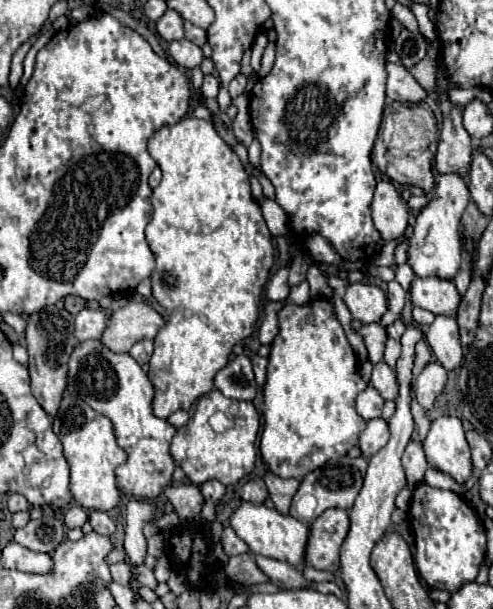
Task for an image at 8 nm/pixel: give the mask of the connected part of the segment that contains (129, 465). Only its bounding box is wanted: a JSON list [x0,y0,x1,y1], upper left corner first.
[69,341,177,501]

